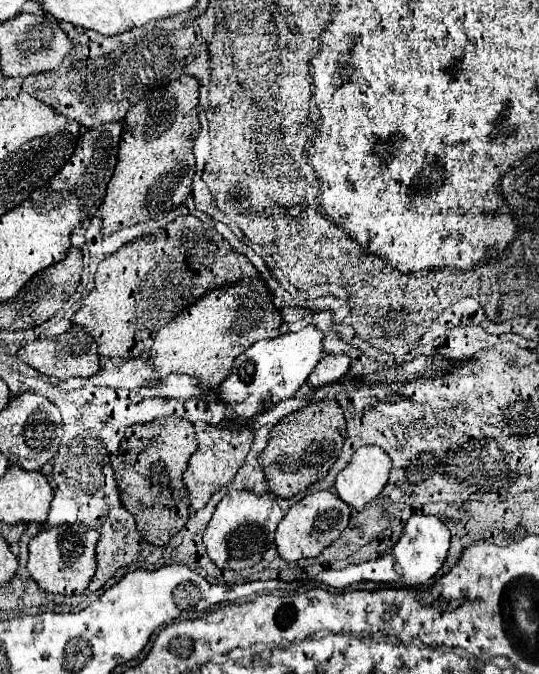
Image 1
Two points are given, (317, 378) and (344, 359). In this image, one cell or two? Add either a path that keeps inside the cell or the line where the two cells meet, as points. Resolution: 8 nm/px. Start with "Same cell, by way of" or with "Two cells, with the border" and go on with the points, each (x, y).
Same cell, by way of (332, 372)

